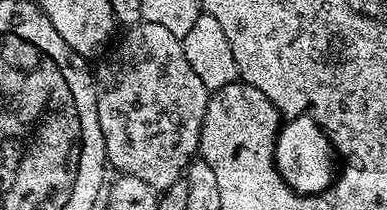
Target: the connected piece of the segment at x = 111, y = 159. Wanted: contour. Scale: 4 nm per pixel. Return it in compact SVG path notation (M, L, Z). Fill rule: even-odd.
M145 21L129 28L125 34L118 48L110 56L107 54L101 60L103 63L96 67L96 109L100 129L104 133L106 162L113 170L115 167L118 175L140 177L140 181L161 193L185 176L191 159L199 154L202 118L208 109L212 92L206 88L204 81L200 81L200 77L196 77L192 65L188 65L179 35L168 33L164 25Z

